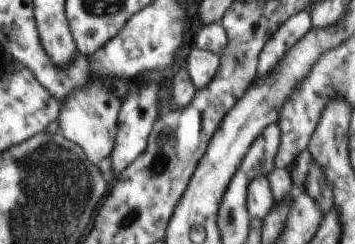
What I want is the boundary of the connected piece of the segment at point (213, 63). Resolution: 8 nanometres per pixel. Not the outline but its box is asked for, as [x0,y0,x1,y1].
[186,46,220,89]

